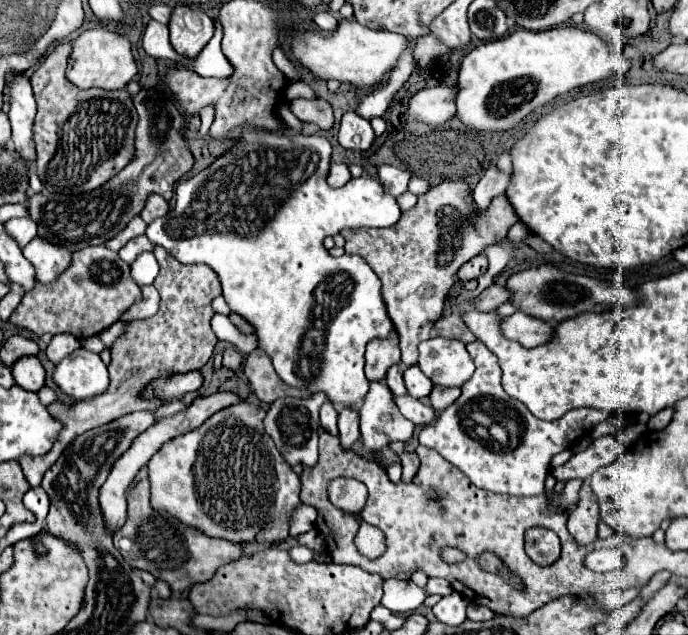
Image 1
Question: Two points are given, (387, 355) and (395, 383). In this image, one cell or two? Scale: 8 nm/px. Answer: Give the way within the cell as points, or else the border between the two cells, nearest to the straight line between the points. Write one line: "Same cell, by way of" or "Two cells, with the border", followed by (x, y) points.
Two cells, with the border (384, 382), (387, 371), (392, 366), (401, 363)

